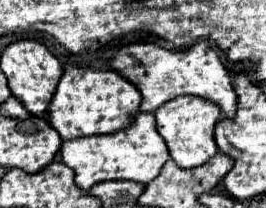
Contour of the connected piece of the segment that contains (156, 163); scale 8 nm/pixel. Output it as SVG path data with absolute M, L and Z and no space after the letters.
M137 112L137 116L133 116L127 128L113 134L67 140L61 144L59 154L61 154L61 160L69 168L73 168L75 184L85 192L93 184L105 182L105 180L133 180L133 182L149 184L155 176L159 176L163 164L169 160L167 144L155 128L153 112L151 114Z

